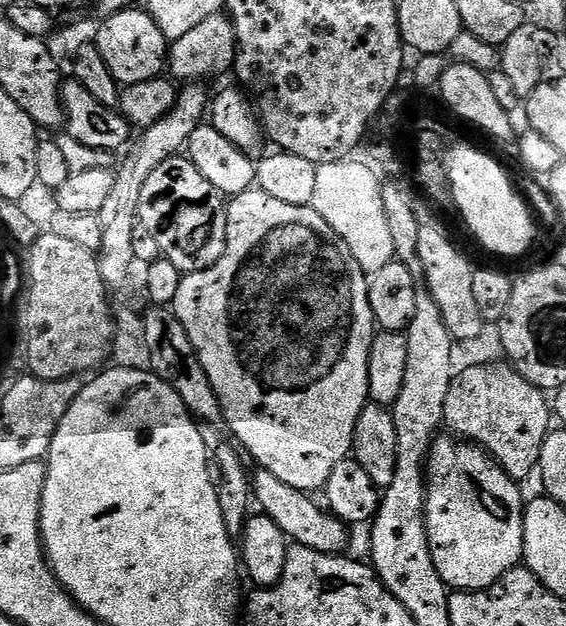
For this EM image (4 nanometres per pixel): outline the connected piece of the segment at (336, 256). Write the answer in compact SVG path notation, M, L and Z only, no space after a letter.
M253 195L235 196L228 201L225 210L227 242L219 262L202 272L182 275L179 294L175 294L171 307L179 322L183 322L183 330L187 330L187 338L191 338L191 346L195 346L199 362L203 362L203 370L207 370L207 378L211 378L211 386L221 403L221 412L225 415L225 424L233 431L232 439L246 453L249 451L261 463L258 465L264 471L275 474L279 482L287 482L287 486L295 486L308 494L324 489L327 478L331 478L331 470L335 470L335 466L339 466L339 462L343 462L352 453L357 419L369 400L367 366L375 335L369 301L370 277L361 269L359 262L355 262L355 254L351 254L347 242L343 242L343 238L339 238L339 234L327 226L325 219L312 206L287 206L287 202L279 202L279 198Z

